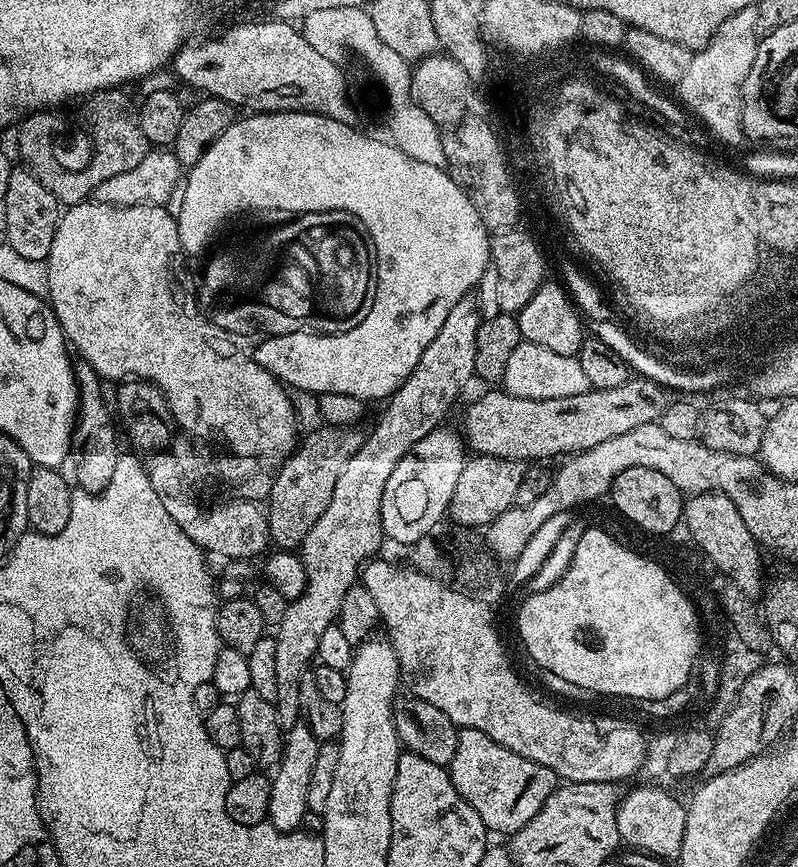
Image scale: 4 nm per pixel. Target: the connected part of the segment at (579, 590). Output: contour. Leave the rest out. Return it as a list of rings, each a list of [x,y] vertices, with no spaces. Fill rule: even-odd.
[[[596,526],[589,527],[587,535],[581,538],[580,545],[573,553],[572,564],[562,574],[562,578],[549,589],[532,594],[531,602],[527,604],[526,610],[521,612],[521,625],[528,640],[528,649],[541,662],[546,662],[553,670],[559,670],[561,675],[575,678],[578,684],[589,684],[604,692],[632,692],[634,698],[654,698],[657,694],[681,689],[685,685],[682,677],[686,673],[691,673],[691,668],[688,667],[688,663],[691,662],[690,653],[695,651],[695,636],[690,626],[690,609],[682,602],[679,594],[674,594],[674,590],[666,586],[664,572],[650,570],[650,567],[651,564],[638,562],[630,554],[624,554],[612,546],[609,539],[602,537]]]

